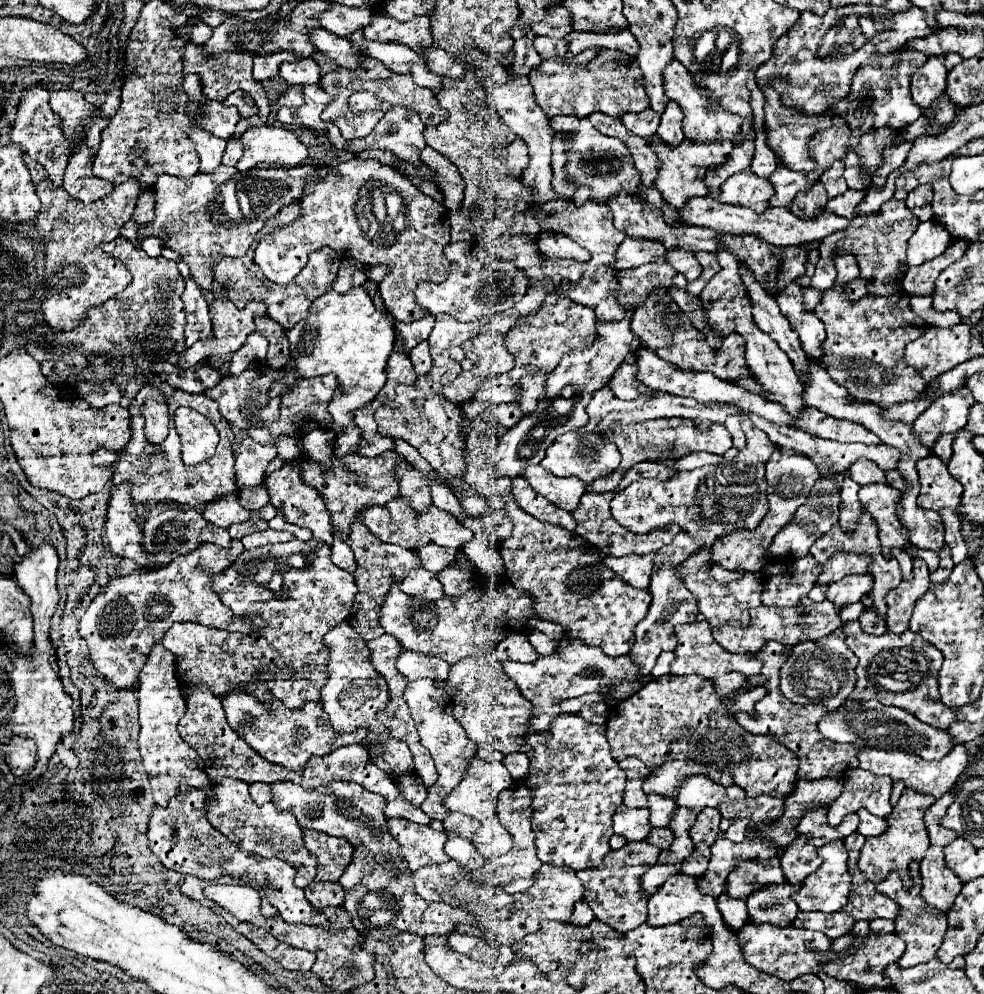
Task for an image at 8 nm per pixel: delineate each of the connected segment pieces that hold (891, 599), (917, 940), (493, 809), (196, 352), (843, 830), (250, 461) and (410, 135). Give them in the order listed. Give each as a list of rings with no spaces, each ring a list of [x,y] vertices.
[[[915,558],[913,560],[913,582],[901,582],[895,590],[889,590],[885,596],[889,604],[887,612],[887,628],[895,634],[903,634],[909,630],[909,620],[913,614],[913,604],[927,592],[929,588],[929,570],[925,560]]]
[[[913,864],[913,876],[915,876],[915,888],[907,888],[903,886],[901,878],[897,874],[891,874],[887,880],[883,880],[881,884],[877,884],[877,890],[887,894],[889,898],[893,898],[897,904],[899,904],[899,916],[895,918],[895,934],[905,942],[905,952],[903,956],[897,960],[897,966],[899,968],[911,968],[915,964],[921,964],[921,962],[929,962],[935,958],[935,952],[937,948],[941,946],[941,940],[943,940],[943,934],[947,930],[947,920],[945,916],[941,916],[939,912],[935,912],[933,908],[929,908],[921,894],[919,894],[919,888],[921,888],[921,880],[919,880],[919,866]]]
[[[475,756],[475,758],[469,758],[465,778],[445,796],[443,804],[453,812],[463,812],[471,818],[477,818],[481,824],[489,824],[493,822],[493,816],[497,814],[499,794],[509,786],[513,786],[513,778],[501,762],[487,762]]]
[[[215,298],[211,304],[209,304],[209,316],[211,316],[211,324],[213,324],[213,332],[211,332],[211,338],[203,338],[203,340],[197,340],[193,346],[185,348],[181,354],[179,354],[179,360],[177,360],[177,366],[179,368],[191,368],[195,366],[197,362],[201,362],[205,356],[225,356],[225,354],[233,354],[243,342],[245,338],[255,330],[255,316],[263,316],[267,312],[265,308],[265,302],[251,302],[245,310],[239,310],[231,300],[225,300],[225,298]]]
[[[819,804],[813,808],[807,808],[803,812],[803,816],[799,818],[799,824],[795,826],[795,832],[799,836],[809,836],[809,844],[813,846],[823,846],[829,840],[843,840],[847,838],[851,832],[857,830],[859,824],[859,816],[845,816],[845,820],[839,826],[831,826],[827,820],[827,806]]]
[[[245,438],[235,452],[235,482],[239,488],[251,488],[261,484],[267,464],[277,456],[275,446],[257,444]]]
[[[393,106],[389,112],[385,112],[381,122],[375,126],[375,130],[365,138],[355,138],[349,142],[349,152],[361,152],[361,150],[391,150],[401,160],[409,160],[413,164],[421,162],[419,154],[425,146],[423,140],[425,124],[421,122],[419,114],[413,110],[407,110],[403,106]]]

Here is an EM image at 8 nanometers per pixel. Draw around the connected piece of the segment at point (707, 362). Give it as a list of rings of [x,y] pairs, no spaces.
[[[653,288],[653,292],[643,302],[643,306],[635,308],[633,334],[639,338],[643,348],[649,348],[649,352],[657,352],[657,356],[669,360],[671,364],[677,364],[677,368],[685,368],[693,372],[713,372],[719,380],[729,380],[765,398],[763,384],[757,380],[757,376],[753,376],[753,372],[749,372],[745,360],[745,340],[737,332],[733,332],[723,338],[721,348],[709,348],[705,334],[691,328],[689,318],[677,308],[677,304],[669,300],[667,288]]]

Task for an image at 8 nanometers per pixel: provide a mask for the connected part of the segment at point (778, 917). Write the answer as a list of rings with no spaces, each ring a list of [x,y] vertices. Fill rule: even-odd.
[[[769,884],[757,892],[751,892],[747,902],[749,922],[753,924],[773,924],[791,926],[797,916],[797,904],[789,898],[797,890],[795,884]],[[783,890],[783,892],[781,892]]]

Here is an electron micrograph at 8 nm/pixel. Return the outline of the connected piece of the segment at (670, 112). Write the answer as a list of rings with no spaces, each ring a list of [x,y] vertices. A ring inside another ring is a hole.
[[[673,100],[667,102],[665,106],[665,112],[661,114],[661,124],[659,124],[659,130],[657,130],[657,136],[667,142],[669,146],[677,146],[683,138],[683,128],[681,128],[681,110],[677,108],[677,104],[673,104]]]

